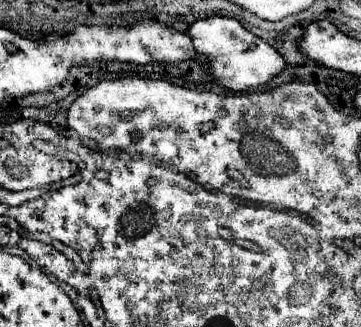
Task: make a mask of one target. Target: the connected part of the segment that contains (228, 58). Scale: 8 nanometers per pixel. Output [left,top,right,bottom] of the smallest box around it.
[187,17,287,91]

